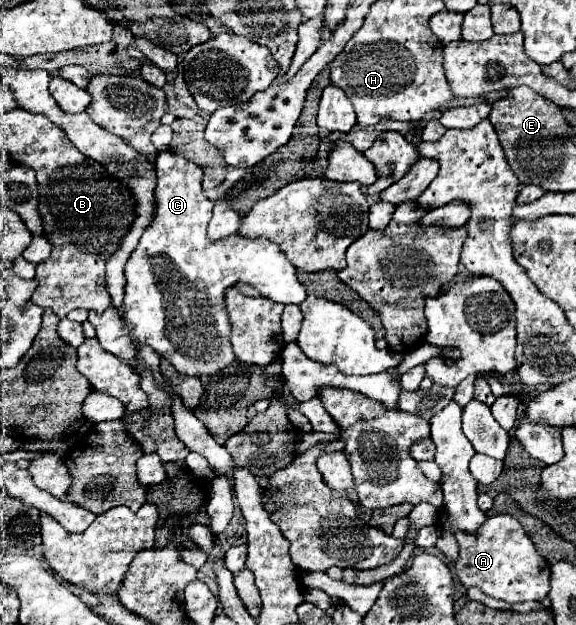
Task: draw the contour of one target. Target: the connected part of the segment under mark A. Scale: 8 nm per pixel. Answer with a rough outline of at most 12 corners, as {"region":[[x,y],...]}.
{"region":[[520,522],[456,534],[458,580],[504,602],[548,596],[550,566]]}

